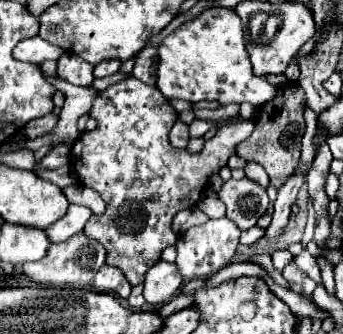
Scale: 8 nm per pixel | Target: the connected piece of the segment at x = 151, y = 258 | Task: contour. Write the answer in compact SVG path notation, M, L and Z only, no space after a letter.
M127 77L121 83L113 83L109 89L99 93L93 101L93 107L89 115L97 121L97 127L91 133L83 133L71 147L71 163L79 175L79 181L91 189L95 189L107 209L103 215L91 215L87 221L83 233L89 239L99 241L107 249L107 265L117 267L123 271L125 279L131 287L143 283L145 271L155 265L161 259L161 251L165 247L175 245L177 235L171 229L173 217L183 211L197 205L207 179L217 173L223 165L227 165L227 159L235 153L235 147L247 139L255 127L253 121L239 121L221 127L215 137L205 141L205 147L201 153L189 153L187 149L175 149L169 143L169 131L173 123L177 121L177 111L171 107L163 95L159 95L157 87L145 85L143 81L135 77Z

